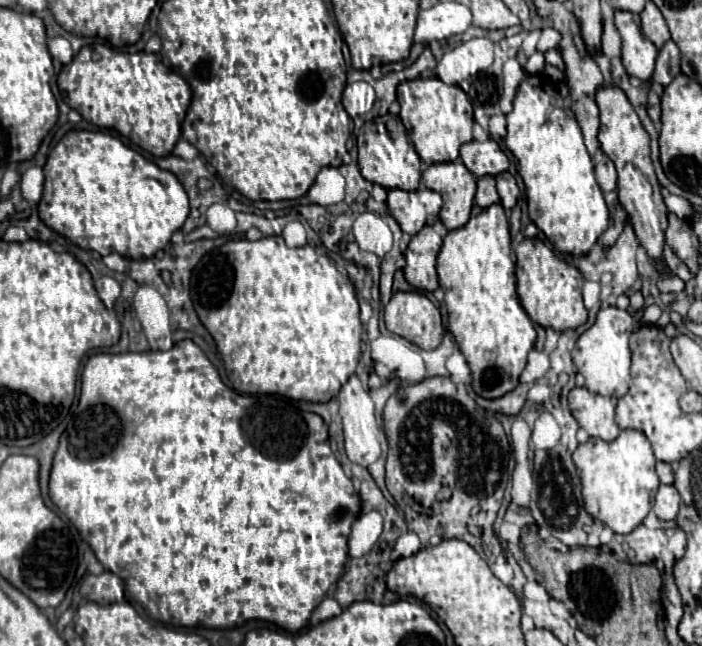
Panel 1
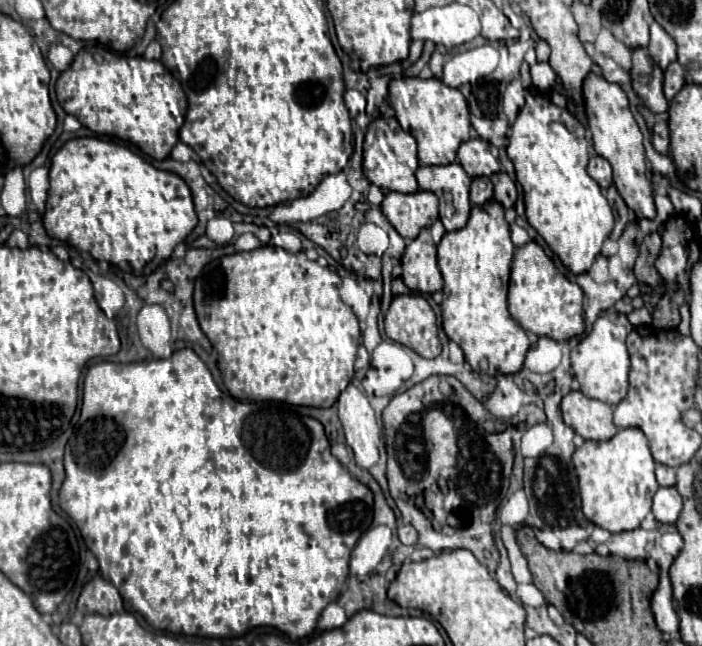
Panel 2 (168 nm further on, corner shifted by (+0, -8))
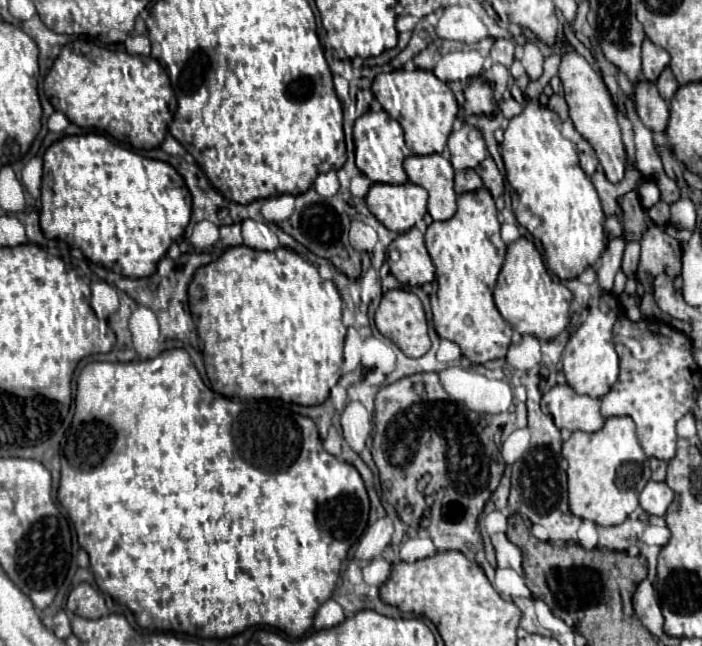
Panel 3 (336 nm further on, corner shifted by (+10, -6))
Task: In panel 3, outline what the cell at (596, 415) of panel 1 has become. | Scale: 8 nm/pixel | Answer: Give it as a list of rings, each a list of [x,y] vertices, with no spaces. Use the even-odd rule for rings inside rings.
[[[554,385],[542,395],[542,411],[552,415],[558,429],[594,433],[604,427],[600,401],[588,395],[578,395],[570,385]]]

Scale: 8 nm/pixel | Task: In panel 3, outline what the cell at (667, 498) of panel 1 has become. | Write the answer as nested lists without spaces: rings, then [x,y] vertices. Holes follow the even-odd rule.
[[[648,481],[648,485],[640,493],[640,507],[650,515],[664,515],[672,499],[674,491],[666,483]]]

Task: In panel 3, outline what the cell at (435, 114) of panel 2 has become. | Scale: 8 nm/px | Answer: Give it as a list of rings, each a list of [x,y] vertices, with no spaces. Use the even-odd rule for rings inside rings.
[[[398,69],[376,75],[372,91],[374,97],[380,101],[380,105],[384,107],[384,111],[402,125],[406,145],[412,153],[430,155],[444,151],[446,139],[452,131],[452,123],[458,113],[456,97],[444,81],[436,79],[436,75],[426,69],[414,69],[414,71]]]

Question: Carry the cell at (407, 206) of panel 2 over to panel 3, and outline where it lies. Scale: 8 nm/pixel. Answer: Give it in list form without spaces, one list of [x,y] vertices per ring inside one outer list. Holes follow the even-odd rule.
[[[412,181],[404,185],[374,183],[366,195],[366,203],[376,219],[390,231],[404,233],[426,215],[428,191]]]

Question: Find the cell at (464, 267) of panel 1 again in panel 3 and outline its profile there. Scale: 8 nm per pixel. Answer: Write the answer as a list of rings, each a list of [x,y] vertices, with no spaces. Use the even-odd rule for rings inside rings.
[[[480,187],[480,191],[470,191],[458,197],[458,211],[452,219],[432,221],[426,231],[426,249],[436,267],[436,279],[432,283],[434,289],[430,293],[436,333],[442,339],[448,339],[460,345],[462,355],[470,359],[472,363],[480,363],[480,365],[484,365],[490,359],[506,357],[506,351],[512,339],[512,327],[502,319],[492,299],[492,289],[496,285],[496,277],[500,273],[500,267],[506,255],[506,243],[500,239],[500,223],[496,215],[498,211],[490,191],[486,187]]]

